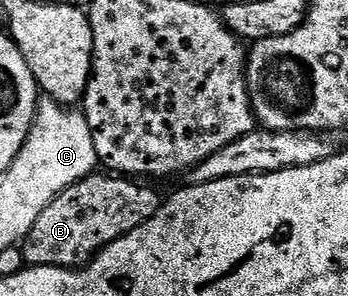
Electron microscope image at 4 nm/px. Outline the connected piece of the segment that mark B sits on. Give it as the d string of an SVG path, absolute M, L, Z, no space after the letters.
M96 172L87 178L80 180L76 186L61 194L41 216L37 218L37 224L27 233L27 237L21 243L23 260L27 266L70 266L78 268L91 261L99 251L113 244L121 236L133 232L141 224L145 224L159 211L161 197L155 190L147 186L138 186L138 181L128 180L123 176L112 176L107 172Z

